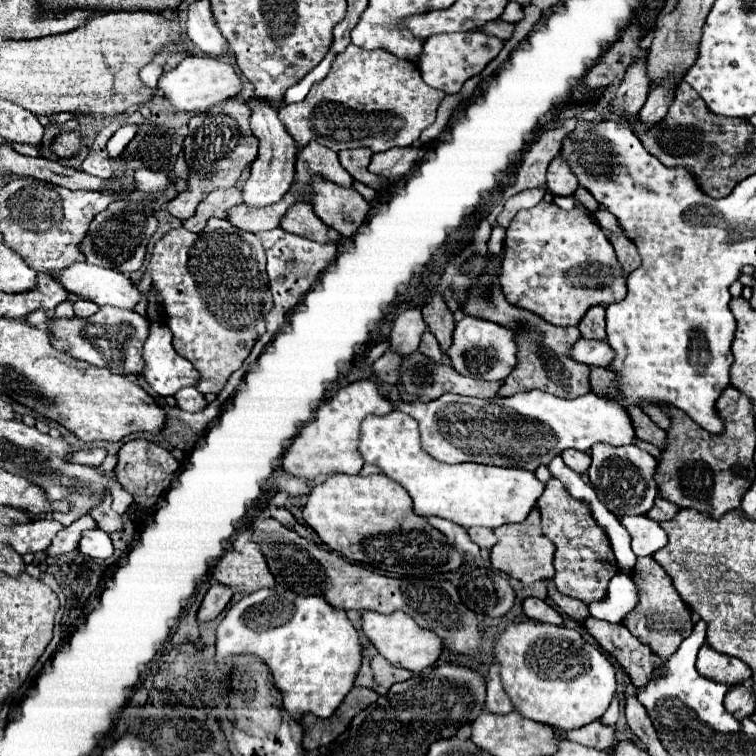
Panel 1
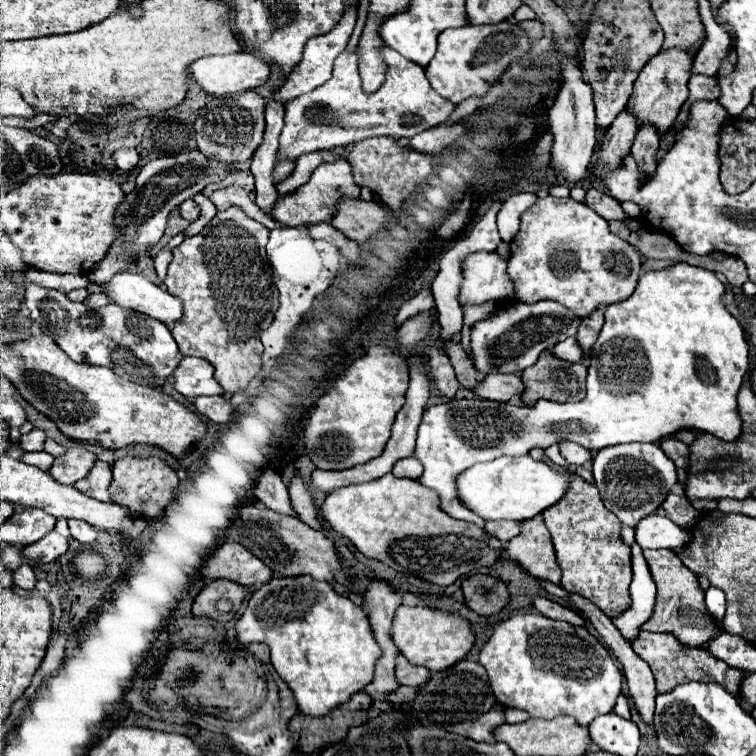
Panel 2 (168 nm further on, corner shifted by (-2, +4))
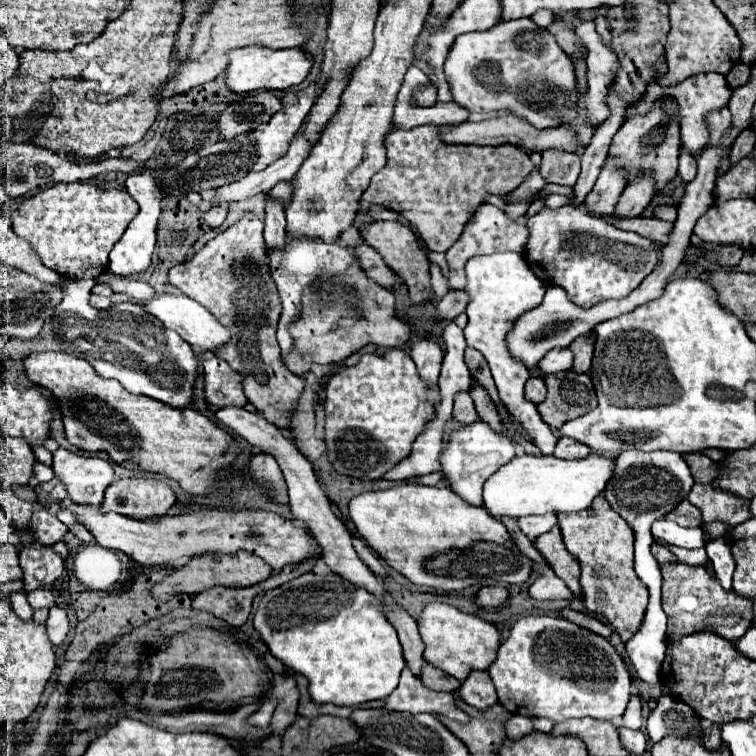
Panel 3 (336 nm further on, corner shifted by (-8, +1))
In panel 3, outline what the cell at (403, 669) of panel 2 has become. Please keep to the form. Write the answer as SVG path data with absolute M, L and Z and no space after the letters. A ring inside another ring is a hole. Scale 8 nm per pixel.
M430 664L424 666L420 680L422 680L422 684L424 684L426 688L430 688L430 690L436 690L436 692L450 692L450 694L458 692L458 684L462 684L460 680L452 678L450 674L446 674L446 672L438 670L436 666L430 666Z

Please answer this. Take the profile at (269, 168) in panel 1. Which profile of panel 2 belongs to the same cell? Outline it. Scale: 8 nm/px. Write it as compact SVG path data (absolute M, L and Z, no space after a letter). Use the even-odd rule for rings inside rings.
M276 159L276 167L272 169L272 177L274 177L274 183L286 179L288 175L292 175L296 163L292 159Z

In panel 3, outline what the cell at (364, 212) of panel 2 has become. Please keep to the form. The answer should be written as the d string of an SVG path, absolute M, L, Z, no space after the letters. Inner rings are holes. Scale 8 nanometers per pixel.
M374 222L374 226L370 224L366 230L360 230L362 238L368 246L372 246L382 258L384 262L400 276L400 280L404 280L408 284L410 290L410 298L414 304L424 304L424 302L432 302L434 294L432 294L432 286L430 286L430 272L428 272L428 258L426 258L426 250L418 246L416 234L400 224L400 222Z

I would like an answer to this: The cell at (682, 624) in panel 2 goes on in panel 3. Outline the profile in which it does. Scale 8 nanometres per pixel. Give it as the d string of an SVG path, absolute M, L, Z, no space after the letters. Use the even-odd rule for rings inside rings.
M652 544L652 554L662 570L662 606L668 616L668 640L680 640L682 636L710 630L726 640L738 640L752 626L754 610L748 598L724 590L720 580L714 578L704 566L688 566L680 562L668 548Z

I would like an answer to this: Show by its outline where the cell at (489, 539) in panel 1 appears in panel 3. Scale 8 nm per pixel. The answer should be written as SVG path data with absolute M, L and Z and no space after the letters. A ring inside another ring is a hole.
M544 514L544 516L526 516L518 520L522 532L534 542L538 536L550 532L550 528L554 528L558 524L556 514Z

